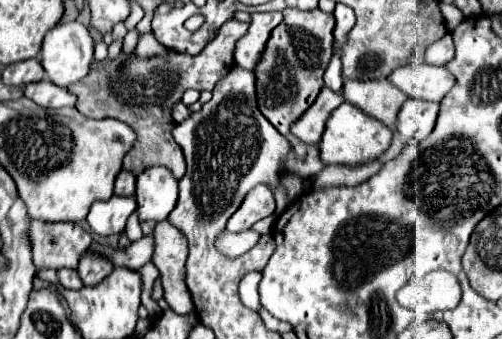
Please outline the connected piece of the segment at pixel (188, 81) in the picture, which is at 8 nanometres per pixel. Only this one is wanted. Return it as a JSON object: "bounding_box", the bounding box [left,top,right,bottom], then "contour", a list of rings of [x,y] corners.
{"bounding_box":[69,18,249,180],"contour":[[[233,18],[231,22],[223,24],[217,38],[197,56],[167,52],[165,56],[151,56],[147,60],[127,60],[125,52],[121,52],[115,60],[93,60],[87,78],[71,84],[69,92],[77,96],[77,110],[81,114],[89,118],[115,118],[129,124],[137,132],[139,140],[127,152],[123,170],[141,174],[145,166],[165,166],[177,180],[181,180],[185,174],[185,158],[171,134],[175,128],[171,110],[177,102],[181,102],[181,96],[187,88],[215,88],[215,84],[233,68],[235,44],[247,34],[247,30],[249,24]]]}

